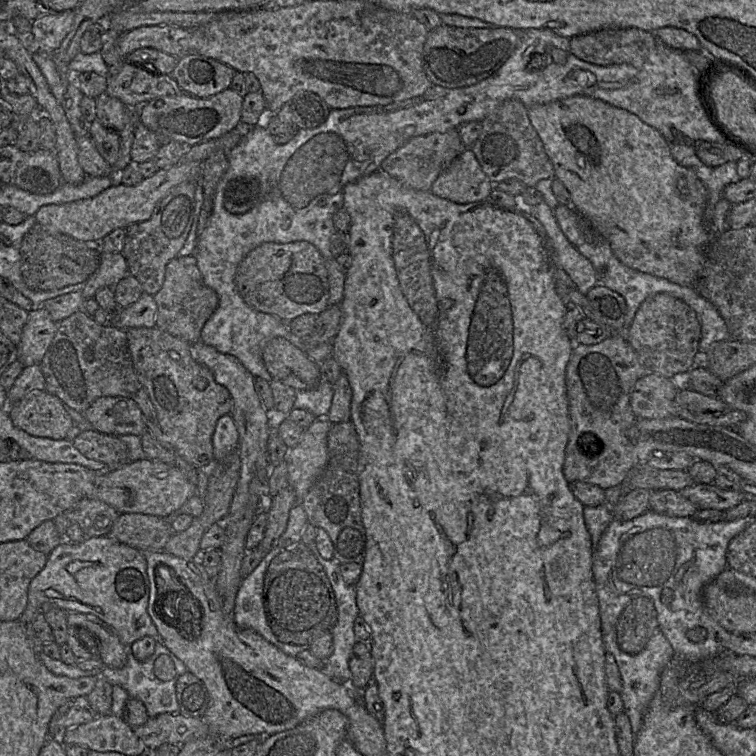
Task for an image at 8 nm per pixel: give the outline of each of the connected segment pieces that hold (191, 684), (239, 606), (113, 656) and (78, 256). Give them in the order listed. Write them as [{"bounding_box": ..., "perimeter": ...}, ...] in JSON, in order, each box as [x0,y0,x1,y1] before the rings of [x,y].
[{"bounding_box":[176,672,210,718],"perimeter":[[[190,672],[178,677],[176,696],[179,713],[184,716],[201,718],[209,707],[210,696],[205,685]]]},{"bounding_box":[233,547,309,657],"perimeter":[[[278,547],[272,549],[264,555],[252,573],[242,578],[235,599],[233,621],[237,627],[255,631],[285,654],[296,657],[301,651],[309,649],[309,645],[295,645],[280,642],[273,634],[267,622],[263,605],[265,572],[271,560],[280,551],[281,549]]]},{"bounding_box":[66,612,129,669],"perimeter":[[[66,612],[68,626],[88,631],[100,646],[100,660],[106,668],[119,669],[126,664],[129,648],[98,617],[91,614]]]},{"bounding_box":[20,222,100,291],"perimeter":[[[37,222],[25,234],[20,245],[21,276],[32,291],[52,291],[84,283],[99,267],[100,254],[97,245],[64,234],[51,233]]]}]

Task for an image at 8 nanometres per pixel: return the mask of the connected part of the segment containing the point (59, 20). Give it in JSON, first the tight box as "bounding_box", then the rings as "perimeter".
{"bounding_box":[32,10,76,53],"perimeter":[[[76,10],[42,16],[32,22],[32,34],[46,53],[57,50],[72,29]]]}

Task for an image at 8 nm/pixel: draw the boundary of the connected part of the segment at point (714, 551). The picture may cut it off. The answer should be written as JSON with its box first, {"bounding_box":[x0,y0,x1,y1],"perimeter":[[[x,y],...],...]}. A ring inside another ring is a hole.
{"bounding_box":[592,510,753,670],"perimeter":[[[651,510],[646,511],[645,513],[631,519],[631,520],[618,520],[613,518],[608,525],[605,532],[602,534],[599,543],[595,550],[593,550],[592,554],[592,570],[593,570],[593,577],[594,583],[596,588],[596,594],[598,598],[598,605],[599,605],[599,615],[600,615],[600,623],[601,623],[601,636],[602,642],[603,637],[605,636],[616,636],[616,625],[620,615],[622,614],[623,610],[627,607],[631,601],[637,597],[647,597],[649,598],[654,605],[654,608],[657,613],[657,622],[659,631],[663,633],[665,638],[668,640],[669,644],[671,645],[675,657],[677,660],[682,661],[682,663],[688,663],[689,665],[693,666],[695,670],[696,667],[708,660],[711,659],[724,651],[721,642],[722,642],[722,635],[726,630],[724,630],[717,622],[713,619],[711,614],[709,613],[708,609],[704,605],[702,599],[702,591],[703,588],[711,582],[716,576],[718,576],[723,570],[727,568],[727,560],[726,560],[726,553],[727,547],[729,542],[740,532],[742,532],[745,528],[747,528],[750,523],[753,521],[752,516],[745,517],[743,519],[737,519],[734,521],[717,521],[717,522],[699,522],[694,520],[691,517],[671,517],[663,514],[658,514]],[[668,588],[672,590],[673,596],[671,602],[669,604],[664,604],[661,601],[661,592],[663,589]],[[701,627],[704,628],[706,631],[706,637],[703,641],[700,642],[691,642],[688,640],[686,633],[693,628]]]}

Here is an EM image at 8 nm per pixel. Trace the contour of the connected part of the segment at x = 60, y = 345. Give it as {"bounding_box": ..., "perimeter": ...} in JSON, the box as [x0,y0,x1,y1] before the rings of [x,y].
{"bounding_box":[39,310,142,413],"perimeter":[[[82,310],[57,323],[55,336],[39,365],[45,379],[45,391],[59,398],[64,406],[69,406],[79,413],[84,413],[95,400],[101,397],[133,398],[142,387],[133,366],[127,330],[115,325],[100,325]]]}

